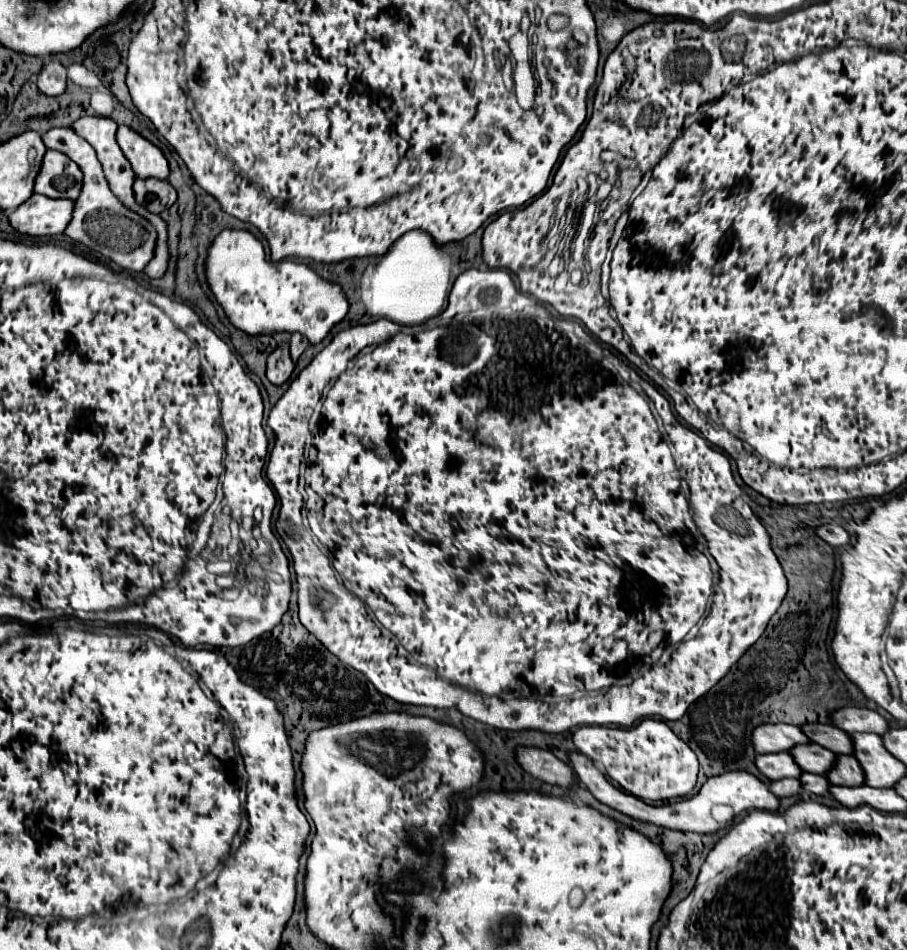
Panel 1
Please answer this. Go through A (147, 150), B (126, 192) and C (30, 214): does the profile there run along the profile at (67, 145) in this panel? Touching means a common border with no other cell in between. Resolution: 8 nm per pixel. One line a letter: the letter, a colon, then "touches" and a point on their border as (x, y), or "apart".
A: apart
B: touches (102, 168)
C: touches (71, 219)

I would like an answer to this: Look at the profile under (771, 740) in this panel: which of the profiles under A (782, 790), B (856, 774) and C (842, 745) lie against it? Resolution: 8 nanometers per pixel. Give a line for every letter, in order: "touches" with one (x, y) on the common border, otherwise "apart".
A: apart
B: apart
C: touches (805, 733)

